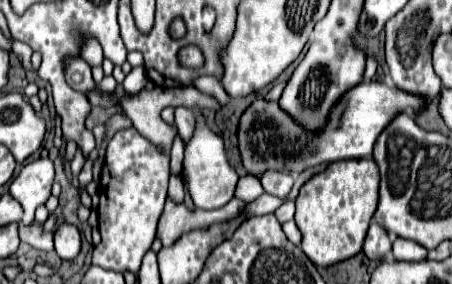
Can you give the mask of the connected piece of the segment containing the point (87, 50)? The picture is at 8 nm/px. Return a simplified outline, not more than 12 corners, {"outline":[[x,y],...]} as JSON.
{"outline":[[89,36],[81,40],[81,58],[89,66],[103,62],[99,40]]}

